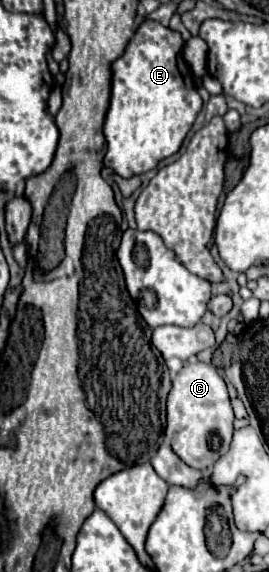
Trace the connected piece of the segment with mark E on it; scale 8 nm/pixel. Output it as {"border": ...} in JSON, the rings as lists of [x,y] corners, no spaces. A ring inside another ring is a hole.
{"border":[[[146,19],[130,39],[126,53],[112,65],[112,97],[104,123],[104,165],[120,177],[146,173],[158,161],[174,155],[202,109],[202,97],[196,91],[182,49],[180,33]]]}

